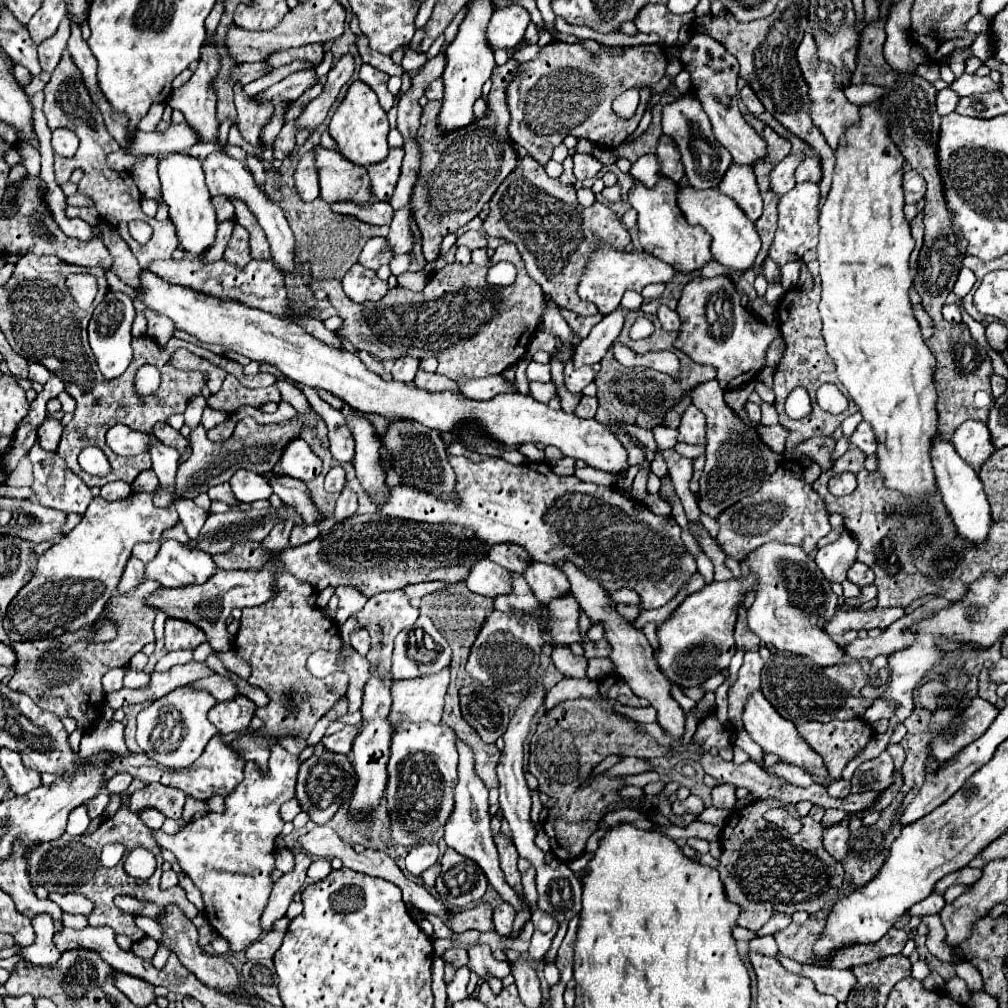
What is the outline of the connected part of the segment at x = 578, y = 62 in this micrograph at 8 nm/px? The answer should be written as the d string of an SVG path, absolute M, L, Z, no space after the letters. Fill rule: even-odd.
M553 41L541 49L537 59L523 63L517 77L509 83L507 105L511 111L511 141L527 149L527 153L541 165L551 159L553 147L569 133L591 139L607 149L617 147L637 129L651 97L651 85L665 75L665 67L667 57L659 45L627 47L621 57L597 53L597 59L593 59L593 53L577 43ZM631 87L639 89L641 101L631 119L621 119L611 105Z

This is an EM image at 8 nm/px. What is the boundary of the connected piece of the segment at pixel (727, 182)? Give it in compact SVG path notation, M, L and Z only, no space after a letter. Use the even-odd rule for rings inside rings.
M731 163L727 175L719 183L719 191L731 197L751 221L759 219L763 211L763 201L755 183L753 167L739 167L737 163Z

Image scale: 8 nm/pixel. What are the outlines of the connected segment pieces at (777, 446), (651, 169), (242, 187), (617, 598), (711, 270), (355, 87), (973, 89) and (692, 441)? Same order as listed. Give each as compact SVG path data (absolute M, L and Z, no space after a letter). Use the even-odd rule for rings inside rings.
M775 425L775 427L759 427L759 435L761 439L777 453L783 453L785 449L785 439L787 439L787 429L783 425Z
M643 155L643 157L639 157L639 159L633 163L629 175L631 175L633 179L641 179L647 187L653 187L655 181L657 181L657 177L661 175L659 165L657 165L657 157L655 157L655 155Z
M215 151L211 153L205 161L203 161L203 171L205 171L205 183L209 187L209 193L215 197L215 195L227 195L227 197L235 197L235 199L241 199L249 209L251 213L257 217L261 229L265 231L267 235L267 241L269 241L269 247L271 247L271 257L275 261L275 265L283 271L283 273L291 273L293 271L293 257L295 257L295 237L291 233L291 227L283 215L283 209L275 203L271 203L271 197L255 183L251 171L247 171L247 167L229 157L227 153L223 151Z
M619 589L611 595L615 603L625 603L625 605L639 605L639 595L631 589Z
M712 260L705 267L702 268L701 277L715 277L717 275L721 275L721 273L725 273L725 275L731 275L733 271L729 271L727 267L723 267L723 265L719 265L718 262Z
M353 81L347 89L345 99L335 109L331 123L329 123L331 137L339 143L339 151L343 157L347 157L351 163L357 165L371 165L387 157L389 145L387 145L387 133L389 133L389 121L387 113L379 107L377 95L367 87L367 83Z
M963 73L961 77L953 79L953 83L949 83L949 87L965 97L965 95L977 95L977 93L987 93L987 91L993 91L993 89L999 89L991 77L979 77L975 73Z
M689 405L687 411L681 417L681 425L679 425L679 441L685 441L689 445L699 445L699 447L707 447L707 419L705 415L695 407Z

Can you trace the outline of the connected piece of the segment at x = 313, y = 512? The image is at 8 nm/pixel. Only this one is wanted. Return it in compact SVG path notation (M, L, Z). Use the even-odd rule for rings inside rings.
M269 471L265 475L265 479L273 487L273 493L279 495L279 499L285 505L293 505L297 509L297 513L305 519L307 525L315 523L315 519L317 519L317 507L311 503L311 493L305 487L305 483L299 481L299 479L291 479L289 475L279 475L279 479L271 479L273 473L275 471Z

